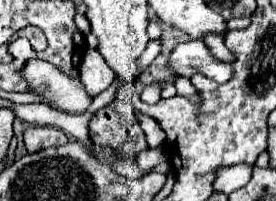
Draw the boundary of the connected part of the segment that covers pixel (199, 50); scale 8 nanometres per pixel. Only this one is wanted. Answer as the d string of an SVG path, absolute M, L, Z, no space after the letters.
M198 41L180 43L170 57L170 65L174 71L178 71L178 75L192 77L194 73L202 73L216 83L230 81L230 77L234 73L232 65L214 59L210 49Z

